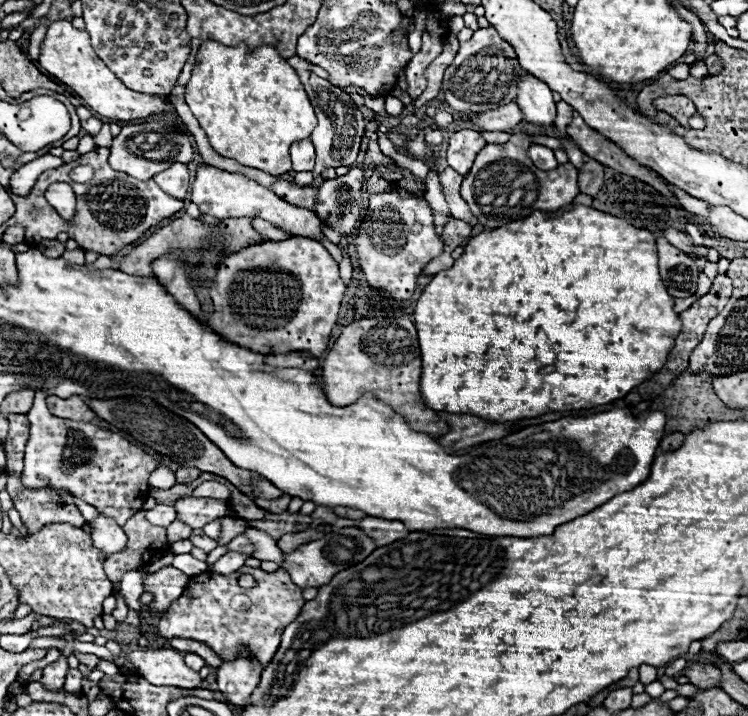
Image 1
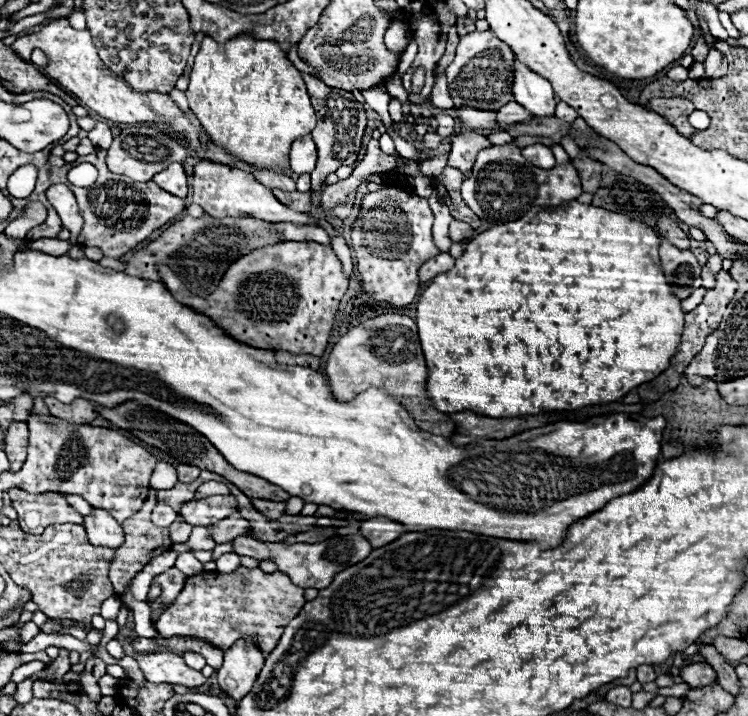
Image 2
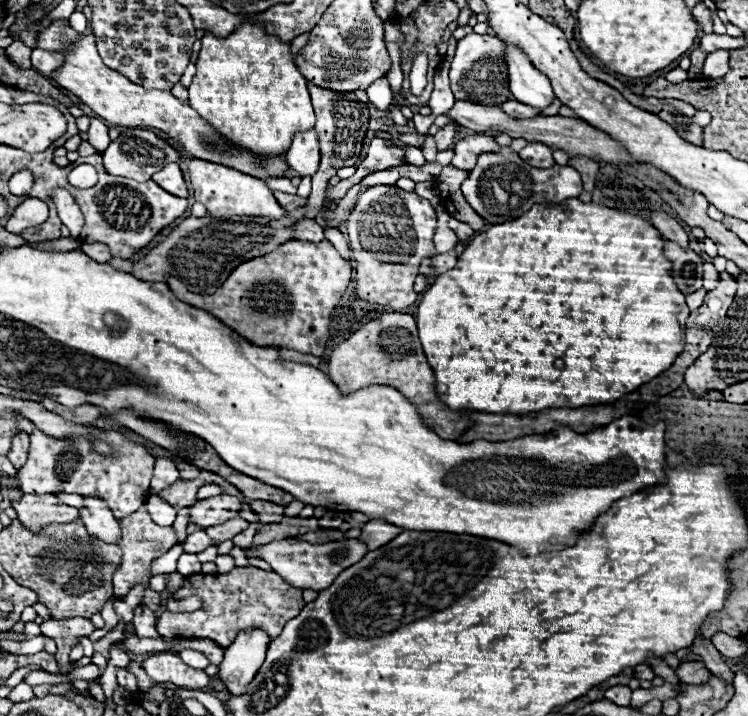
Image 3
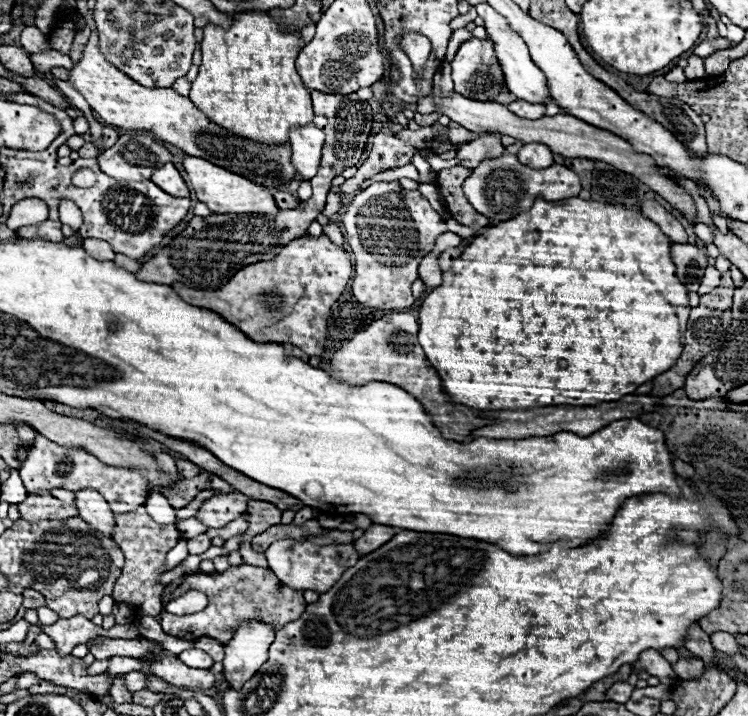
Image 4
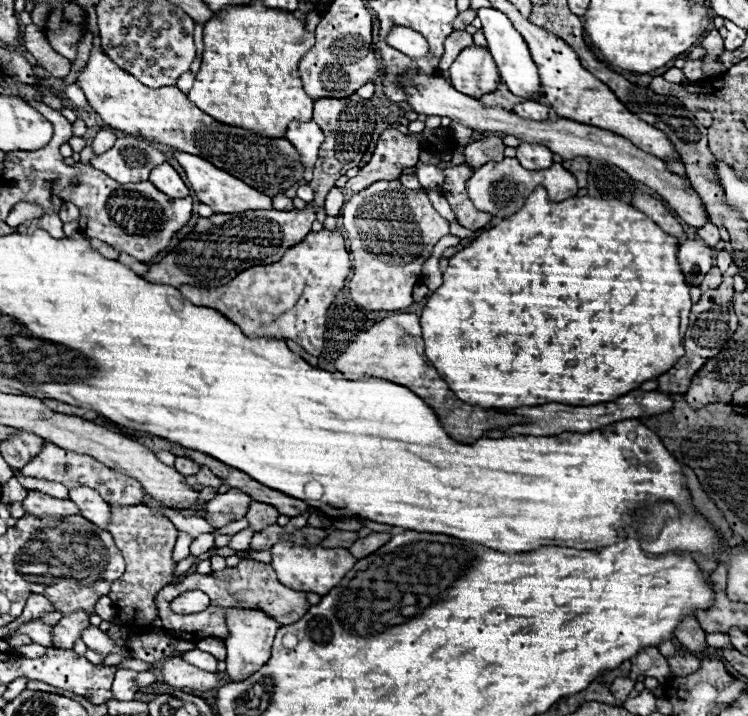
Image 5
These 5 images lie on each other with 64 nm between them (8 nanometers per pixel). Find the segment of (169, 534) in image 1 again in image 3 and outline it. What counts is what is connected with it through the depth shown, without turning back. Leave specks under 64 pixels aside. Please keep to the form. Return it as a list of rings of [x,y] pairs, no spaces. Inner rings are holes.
[[[180,510],[178,512],[178,516],[176,516],[176,522],[172,524],[172,528],[176,530],[176,540],[178,542],[182,542],[182,540],[186,540],[186,528],[188,528],[188,512],[186,510]]]

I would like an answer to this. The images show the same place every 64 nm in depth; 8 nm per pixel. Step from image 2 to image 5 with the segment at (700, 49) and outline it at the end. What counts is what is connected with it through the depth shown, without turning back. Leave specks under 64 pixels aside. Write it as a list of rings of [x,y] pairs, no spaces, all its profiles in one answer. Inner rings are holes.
[[[686,60],[686,66],[682,68],[686,78],[690,82],[696,82],[702,78],[702,60]]]

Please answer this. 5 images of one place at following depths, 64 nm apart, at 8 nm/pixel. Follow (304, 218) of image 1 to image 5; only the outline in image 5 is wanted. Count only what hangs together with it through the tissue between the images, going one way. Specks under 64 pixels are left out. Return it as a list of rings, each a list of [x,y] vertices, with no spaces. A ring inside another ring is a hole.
[[[176,152],[174,156],[182,164],[182,168],[186,170],[190,186],[194,186],[192,190],[198,196],[198,200],[202,204],[208,204],[216,214],[234,214],[234,212],[246,212],[246,210],[270,210],[272,208],[270,196],[266,196],[264,192],[258,192],[256,188],[252,188],[252,186],[244,184],[242,180],[230,176],[228,172],[222,172],[214,164],[206,162],[204,158],[198,158],[198,156],[186,154],[186,152]]]

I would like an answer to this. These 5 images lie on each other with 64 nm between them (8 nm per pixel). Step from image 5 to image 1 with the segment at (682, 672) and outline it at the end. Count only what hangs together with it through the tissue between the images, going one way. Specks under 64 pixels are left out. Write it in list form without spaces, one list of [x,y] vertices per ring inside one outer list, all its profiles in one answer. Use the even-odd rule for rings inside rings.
[[[692,664],[684,676],[690,678],[690,682],[702,690],[706,688],[714,688],[714,686],[720,686],[720,678],[722,678],[722,672],[710,664]]]

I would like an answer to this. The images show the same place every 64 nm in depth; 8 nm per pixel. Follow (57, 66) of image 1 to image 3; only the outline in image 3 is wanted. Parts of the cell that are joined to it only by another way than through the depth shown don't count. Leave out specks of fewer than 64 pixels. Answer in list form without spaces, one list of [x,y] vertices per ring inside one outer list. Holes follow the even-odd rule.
[[[54,20],[46,30],[38,32],[36,48],[60,52],[64,56],[64,64],[52,72],[52,80],[56,80],[62,88],[76,94],[88,108],[92,108],[94,114],[104,118],[106,122],[126,126],[126,128],[156,128],[168,134],[170,138],[178,140],[186,152],[190,152],[194,158],[216,162],[230,166],[234,170],[240,170],[244,174],[256,176],[256,178],[268,178],[268,176],[284,176],[288,170],[286,158],[254,158],[250,152],[238,150],[230,142],[226,142],[220,134],[216,134],[200,116],[194,112],[188,104],[182,104],[178,98],[174,98],[170,92],[162,90],[144,90],[138,84],[132,84],[126,76],[120,72],[108,68],[102,58],[96,52],[96,42],[92,34],[80,36],[74,28],[70,28],[68,20]],[[14,40],[14,42],[6,48],[8,58],[10,58],[16,66],[22,66],[22,68],[32,66],[32,64],[30,64],[30,52],[32,52],[32,48],[26,46],[22,40]]]

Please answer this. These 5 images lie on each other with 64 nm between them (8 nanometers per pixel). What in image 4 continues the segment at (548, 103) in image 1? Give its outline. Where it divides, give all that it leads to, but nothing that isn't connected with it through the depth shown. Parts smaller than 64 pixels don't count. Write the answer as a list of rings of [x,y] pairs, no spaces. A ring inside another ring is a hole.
[[[476,4],[474,6],[478,16],[484,18],[484,26],[488,30],[488,38],[494,42],[496,46],[496,56],[500,60],[500,66],[504,70],[504,78],[506,78],[506,86],[508,90],[518,98],[518,100],[530,100],[532,104],[548,104],[550,100],[550,92],[548,92],[548,86],[546,86],[546,78],[544,74],[536,68],[536,64],[530,60],[528,56],[528,48],[526,44],[522,44],[522,38],[518,34],[514,34],[506,20],[496,12],[492,10],[488,4]]]

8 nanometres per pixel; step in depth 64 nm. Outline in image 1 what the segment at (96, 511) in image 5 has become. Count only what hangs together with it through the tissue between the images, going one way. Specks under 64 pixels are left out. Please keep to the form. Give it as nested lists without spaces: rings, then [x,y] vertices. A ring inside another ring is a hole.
[[[98,516],[94,522],[90,522],[90,528],[92,528],[92,542],[96,548],[106,552],[108,556],[116,552],[124,552],[126,534],[118,524],[114,524],[114,520],[108,520],[106,516]]]

